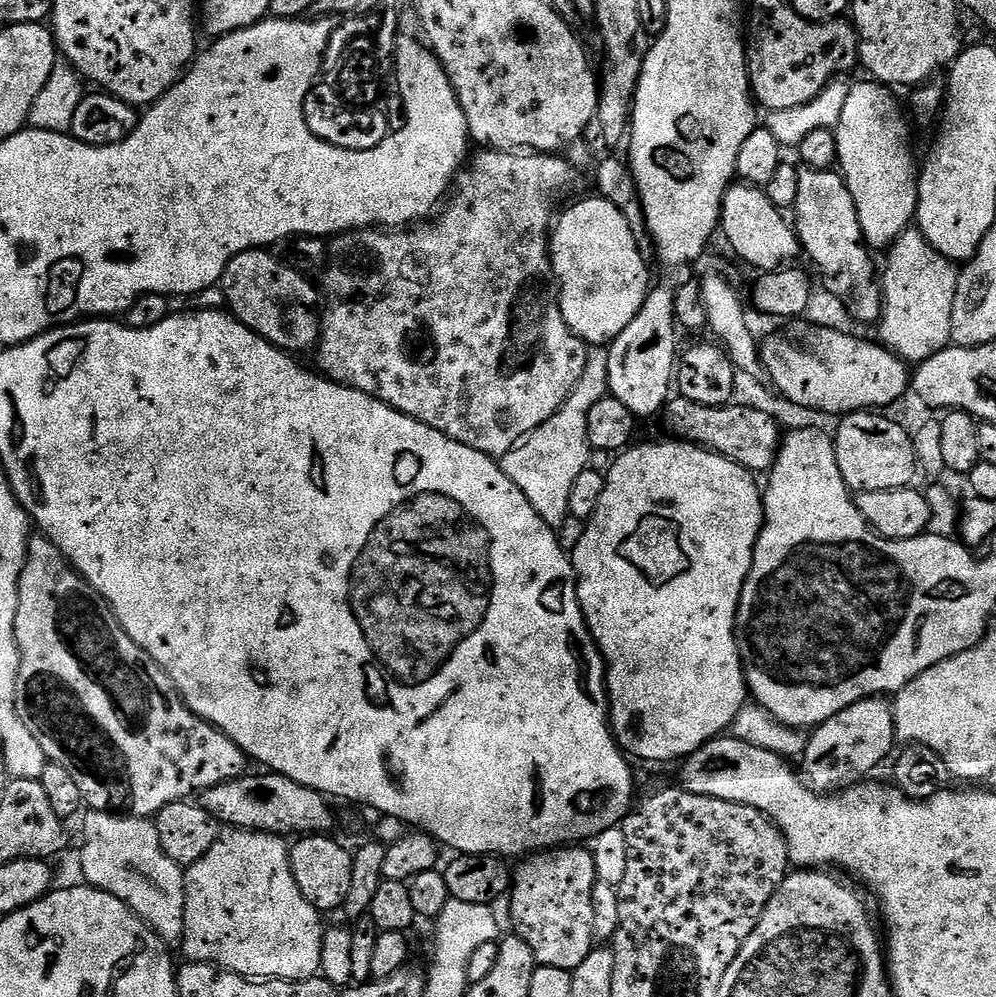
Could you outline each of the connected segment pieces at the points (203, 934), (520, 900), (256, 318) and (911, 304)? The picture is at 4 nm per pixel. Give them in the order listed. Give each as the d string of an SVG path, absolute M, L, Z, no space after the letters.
M233 828L231 830L221 831L220 837L214 842L214 846L210 846L210 850L206 854L202 854L202 858L198 858L198 862L187 865L184 874L184 917L186 918L186 926L184 927L184 939L182 941L182 949L184 948L183 959L188 962L195 962L197 964L214 964L217 969L233 972L239 976L246 976L255 978L257 981L262 980L310 980L319 973L320 963L322 962L322 938L324 937L324 929L326 927L325 921L322 922L322 914L314 906L310 906L310 902L306 902L306 898L302 898L302 890L298 890L298 882L294 882L294 874L290 866L290 858L288 857L290 851L290 844L283 835L275 832L250 832L247 828Z
M561 846L531 853L512 872L511 931L530 946L537 965L572 972L592 953L594 886L598 883L594 858L584 846Z
M252 248L228 263L218 287L224 291L227 311L241 320L251 332L269 340L281 352L311 353L320 343L322 316L318 309L322 296L316 293L315 286L308 280L305 273L284 263L271 251Z
M919 230L902 233L887 249L888 265L882 268L884 311L878 321L879 343L909 365L918 366L952 344L954 294L961 269L947 260Z

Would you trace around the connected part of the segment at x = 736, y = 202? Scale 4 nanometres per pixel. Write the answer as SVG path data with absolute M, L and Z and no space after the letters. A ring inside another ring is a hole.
M736 182L724 193L724 205L720 211L720 228L722 236L728 239L728 244L752 268L760 268L761 273L771 272L781 266L787 265L797 255L801 255L800 239L796 236L796 229L791 223L784 221L785 213L771 204L765 189L743 182Z

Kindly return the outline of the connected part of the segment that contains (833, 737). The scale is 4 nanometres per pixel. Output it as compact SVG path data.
M871 696L811 729L808 745L798 760L798 775L812 792L838 792L871 777L868 775L893 755L897 744L892 704L885 697Z

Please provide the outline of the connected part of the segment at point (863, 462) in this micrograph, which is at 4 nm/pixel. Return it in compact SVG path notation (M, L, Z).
M872 410L849 412L839 421L834 431L838 470L842 470L842 478L853 493L866 490L898 490L909 487L916 476L916 448L912 445L913 437L900 426L888 421L883 414Z

